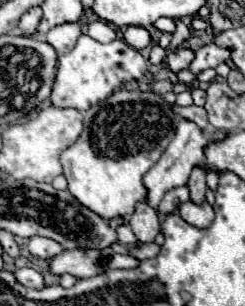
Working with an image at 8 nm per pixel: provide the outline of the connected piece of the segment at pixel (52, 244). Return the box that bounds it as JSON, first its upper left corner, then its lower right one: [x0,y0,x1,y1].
[29,236,63,260]

